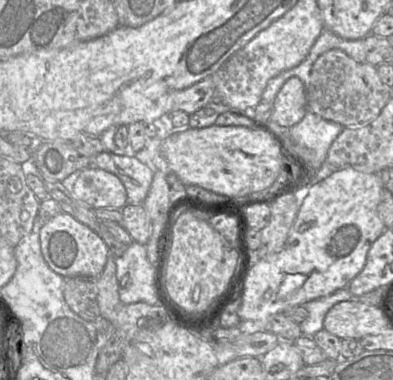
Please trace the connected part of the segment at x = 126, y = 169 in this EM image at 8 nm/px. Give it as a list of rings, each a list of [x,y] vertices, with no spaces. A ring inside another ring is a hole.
[[[104,150],[95,156],[94,165],[118,176],[127,190],[127,205],[143,204],[155,172],[136,157],[120,156]]]

